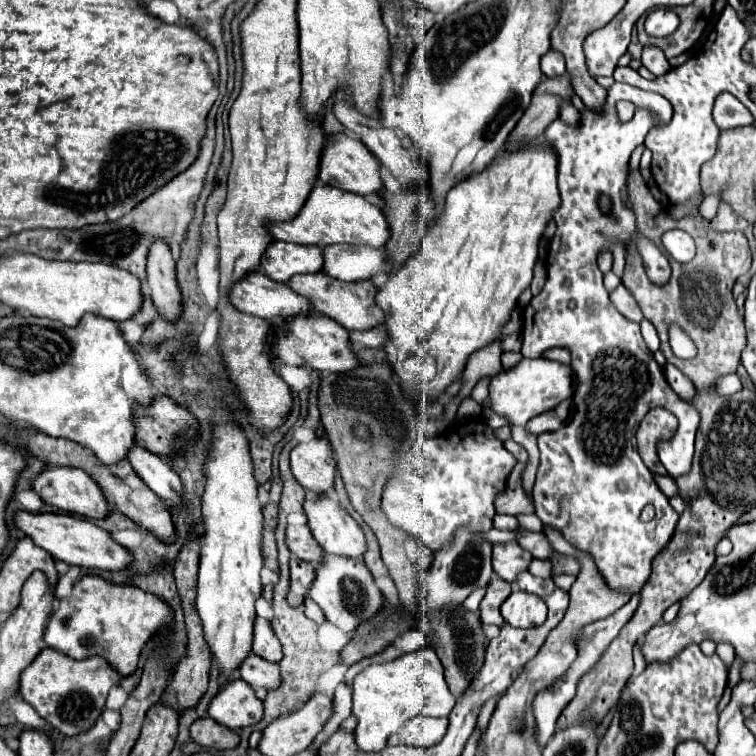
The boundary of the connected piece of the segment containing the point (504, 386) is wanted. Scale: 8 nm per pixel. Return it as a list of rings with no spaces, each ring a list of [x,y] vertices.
[[[523,358],[515,368],[501,370],[491,378],[489,386],[489,404],[497,414],[503,414],[511,424],[525,426],[531,418],[553,410],[559,402],[567,400],[575,392],[575,372],[569,364],[553,362],[547,358]]]

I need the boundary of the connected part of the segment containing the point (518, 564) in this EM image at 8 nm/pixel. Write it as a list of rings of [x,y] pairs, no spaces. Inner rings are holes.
[[[517,542],[507,544],[495,544],[493,546],[493,570],[499,578],[513,584],[517,574],[525,572],[531,564],[533,556],[525,548],[521,548]]]

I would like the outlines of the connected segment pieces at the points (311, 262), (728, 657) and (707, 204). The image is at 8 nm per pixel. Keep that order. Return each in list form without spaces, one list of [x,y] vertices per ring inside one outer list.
[[[273,242],[261,258],[263,272],[281,284],[287,284],[295,274],[315,274],[323,270],[323,250],[319,246],[299,246]]]
[[[721,642],[716,646],[716,653],[729,670],[733,661],[735,660],[734,648],[729,643]]]
[[[707,195],[700,206],[701,215],[708,220],[712,220],[717,214],[720,202],[719,195]]]

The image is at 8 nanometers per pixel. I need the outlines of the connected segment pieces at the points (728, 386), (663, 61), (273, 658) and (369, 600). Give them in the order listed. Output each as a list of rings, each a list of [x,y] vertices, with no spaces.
[[[735,373],[722,376],[716,382],[716,391],[722,396],[731,396],[742,389],[741,380]]]
[[[645,46],[643,48],[643,52],[641,52],[641,64],[647,70],[651,70],[655,76],[661,76],[661,74],[665,74],[665,72],[671,70],[671,66],[669,66],[663,50],[659,50],[657,46]]]
[[[257,618],[257,620],[255,620],[253,654],[261,656],[263,660],[269,660],[269,662],[279,662],[279,660],[283,658],[281,644],[279,644],[275,632],[271,630],[271,626],[269,626],[263,618]]]
[[[325,554],[309,596],[323,610],[325,618],[343,632],[357,630],[367,618],[375,618],[375,614],[379,614],[379,610],[383,608],[383,592],[377,588],[365,562],[333,554]]]

